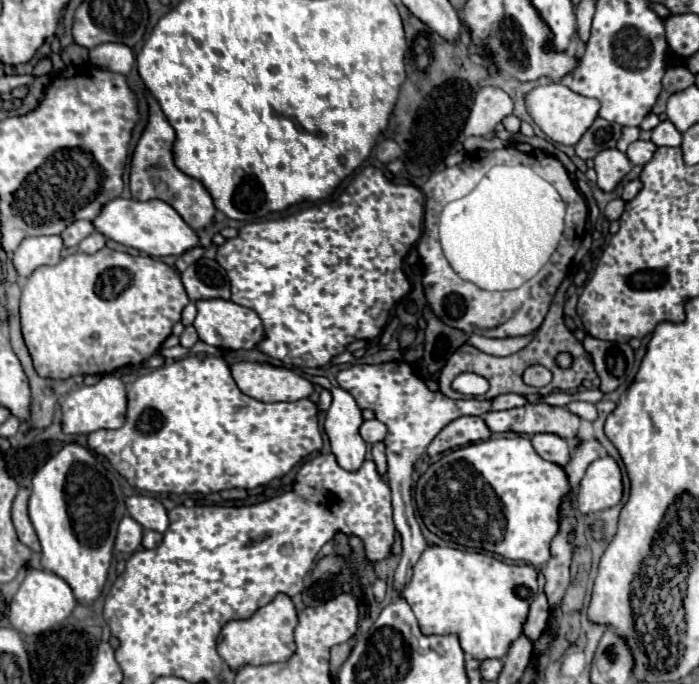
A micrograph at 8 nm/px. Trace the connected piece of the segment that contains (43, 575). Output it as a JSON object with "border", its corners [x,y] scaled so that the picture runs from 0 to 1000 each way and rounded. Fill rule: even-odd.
{"border":[[[43,833],[14,880],[11,904],[14,904],[14,915],[23,924],[29,924],[34,930],[49,930],[49,927],[72,921],[77,912],[86,912],[89,906],[94,906],[106,889],[109,889],[106,868],[86,842],[66,836],[66,833]]]}

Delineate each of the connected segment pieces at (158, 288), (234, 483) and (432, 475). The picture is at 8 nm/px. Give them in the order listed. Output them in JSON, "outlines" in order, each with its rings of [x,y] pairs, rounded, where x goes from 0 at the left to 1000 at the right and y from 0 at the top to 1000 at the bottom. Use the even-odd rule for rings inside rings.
{"outlines":[[[[149,363],[132,374],[112,368],[94,374],[80,389],[57,389],[40,404],[29,439],[31,488],[57,550],[146,550],[212,526],[246,488],[246,474],[258,468],[260,450],[269,442],[272,439],[258,412],[258,401],[229,380],[215,374],[186,374],[157,363]]],[[[266,520],[260,526],[249,526],[240,535],[232,535],[226,541],[212,542],[203,550],[197,550],[183,567],[180,567],[180,582],[183,582],[183,602],[180,602],[180,617],[175,626],[169,629],[137,629],[132,635],[126,635],[126,655],[149,670],[155,670],[155,675],[160,678],[163,687],[169,687],[189,711],[200,713],[200,716],[212,716],[212,719],[226,719],[226,722],[263,722],[263,719],[289,719],[289,722],[300,722],[300,719],[315,719],[323,713],[366,713],[375,708],[383,708],[389,699],[395,696],[406,696],[412,693],[426,675],[432,675],[438,667],[443,667],[446,661],[455,661],[461,655],[461,637],[458,637],[458,626],[455,626],[455,594],[442,582],[431,583],[423,588],[395,588],[395,591],[375,591],[352,576],[346,576],[338,564],[338,558],[329,550],[329,538],[320,529],[320,523],[315,520]],[[183,658],[192,664],[192,673],[183,673]]],[[[727,633],[635,661],[629,673],[601,696],[592,731],[604,763],[627,787],[770,830],[787,819],[787,792],[798,778],[798,740],[810,716],[813,699],[801,681],[775,673],[757,639]]]]}

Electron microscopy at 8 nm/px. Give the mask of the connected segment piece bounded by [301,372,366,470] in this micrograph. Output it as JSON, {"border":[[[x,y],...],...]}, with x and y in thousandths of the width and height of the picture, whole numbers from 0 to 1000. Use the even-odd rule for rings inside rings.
{"border":[[[431,544],[431,550],[443,556],[448,561],[469,569],[475,577],[475,588],[469,602],[466,602],[466,617],[464,617],[464,629],[469,635],[469,643],[472,643],[472,655],[475,655],[475,664],[481,667],[481,675],[492,684],[492,687],[515,687],[518,675],[524,673],[524,646],[518,643],[518,637],[512,635],[512,626],[515,620],[521,617],[518,614],[518,602],[509,591],[509,585],[486,566],[478,566],[472,557],[464,550],[443,550],[435,544]]]}

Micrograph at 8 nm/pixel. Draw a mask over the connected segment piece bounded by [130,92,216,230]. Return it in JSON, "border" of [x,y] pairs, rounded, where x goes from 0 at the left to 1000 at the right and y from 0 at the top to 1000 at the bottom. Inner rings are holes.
{"border":[[[209,135],[209,146],[212,146],[212,181],[189,225],[186,281],[195,292],[217,292],[217,289],[235,292],[263,319],[263,325],[269,325],[269,330],[275,330],[278,336],[295,333],[306,322],[306,313],[309,313],[303,289],[295,281],[295,275],[289,272],[289,266],[266,257],[263,251],[258,251],[249,243],[249,234],[246,234],[249,190],[237,178],[226,149],[220,146],[220,140],[215,135]]]}

